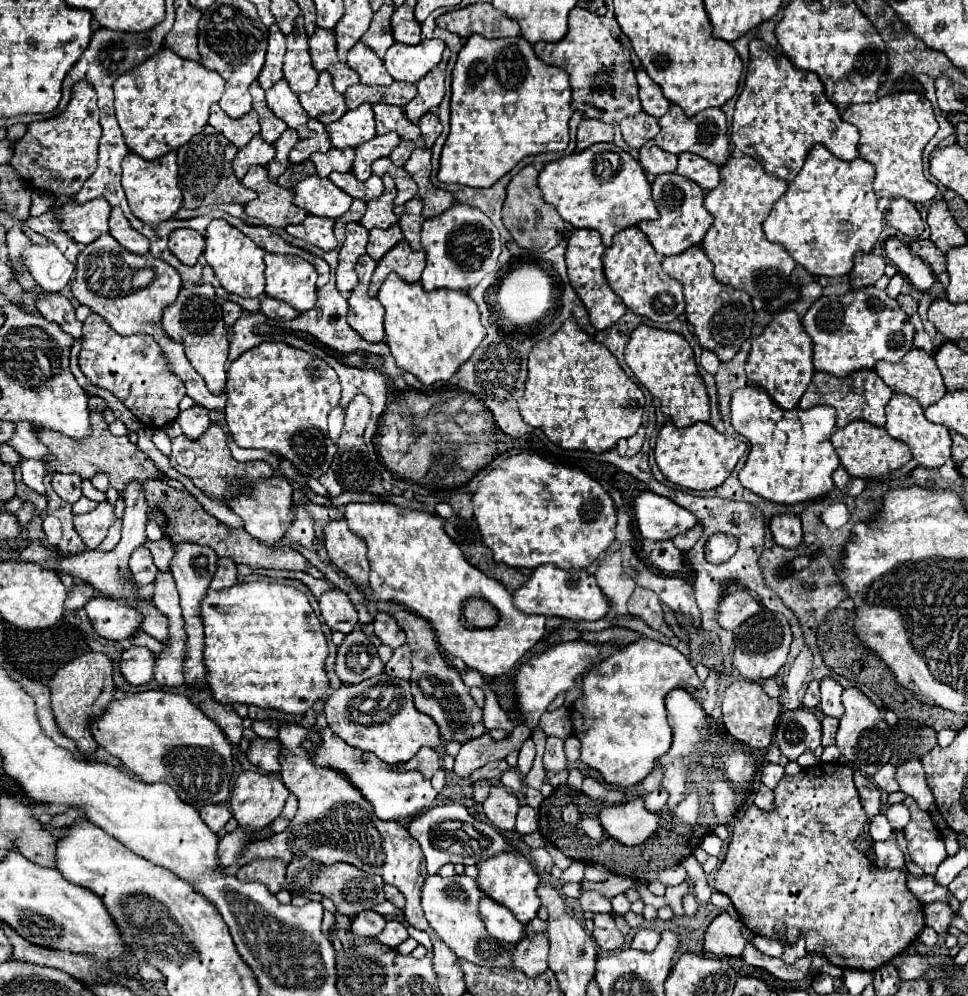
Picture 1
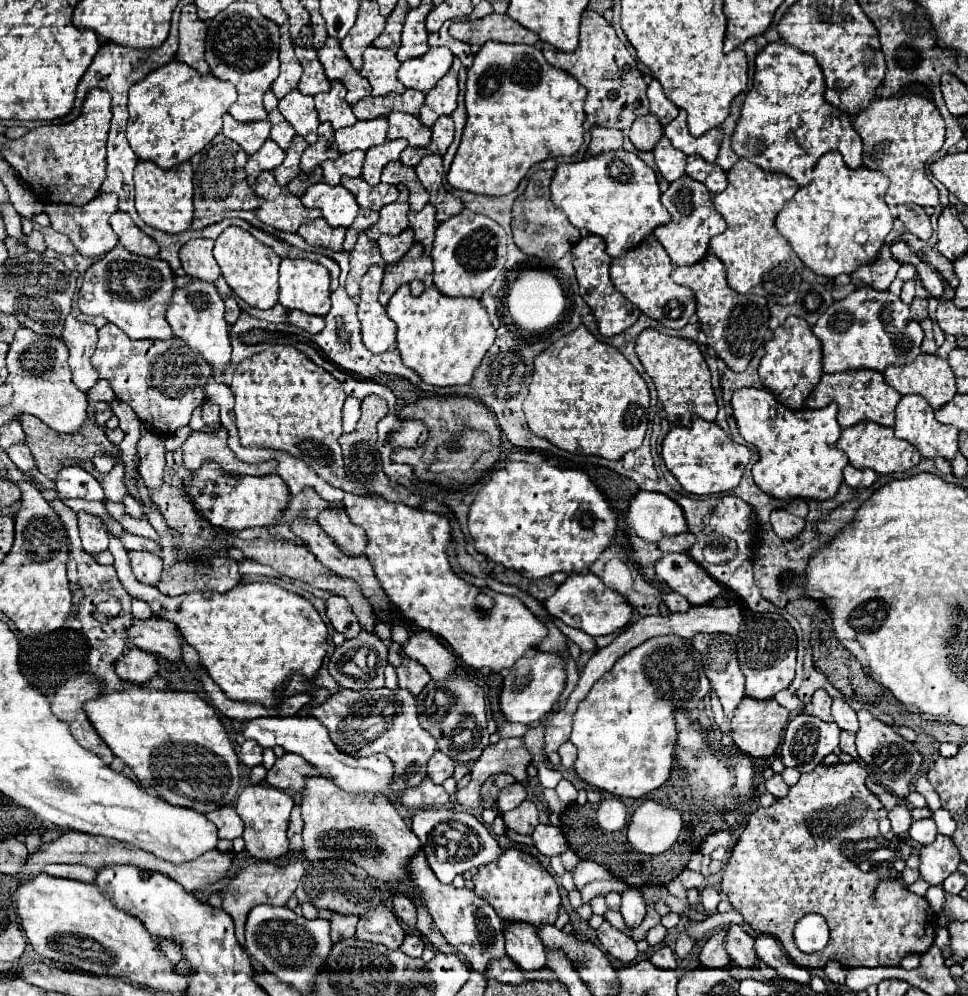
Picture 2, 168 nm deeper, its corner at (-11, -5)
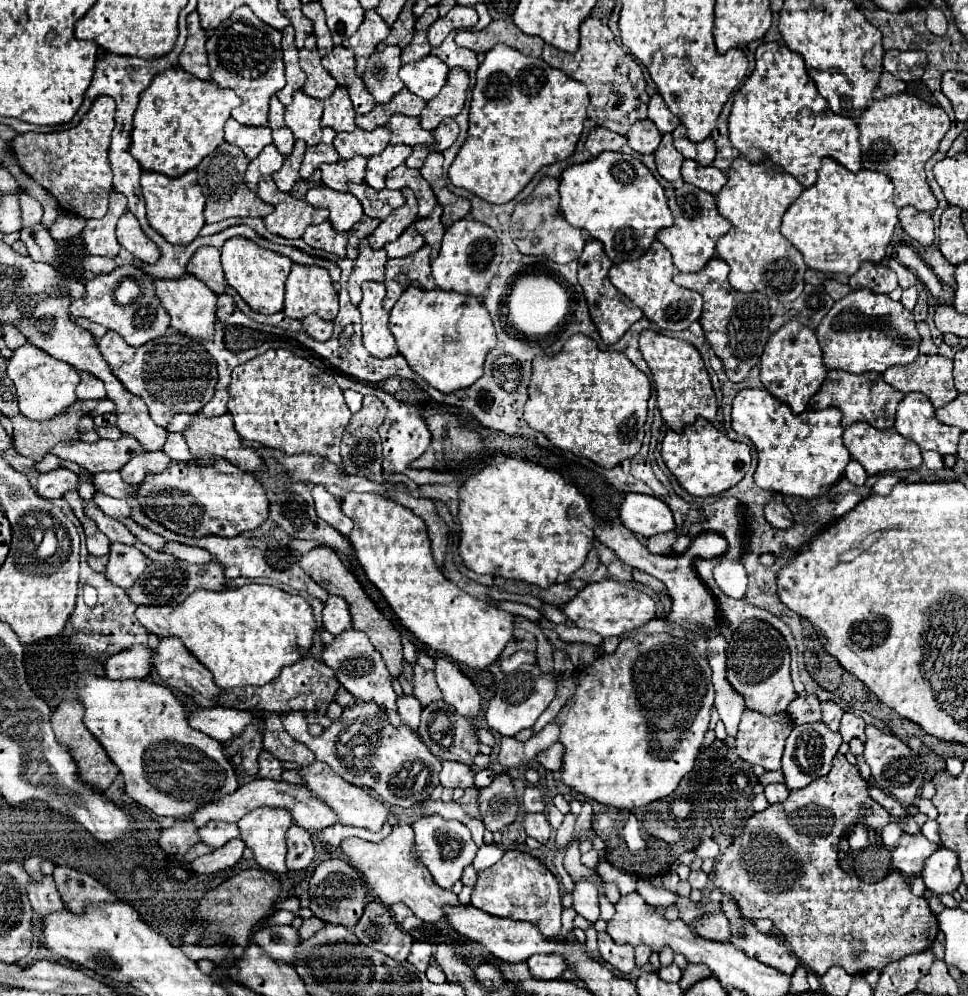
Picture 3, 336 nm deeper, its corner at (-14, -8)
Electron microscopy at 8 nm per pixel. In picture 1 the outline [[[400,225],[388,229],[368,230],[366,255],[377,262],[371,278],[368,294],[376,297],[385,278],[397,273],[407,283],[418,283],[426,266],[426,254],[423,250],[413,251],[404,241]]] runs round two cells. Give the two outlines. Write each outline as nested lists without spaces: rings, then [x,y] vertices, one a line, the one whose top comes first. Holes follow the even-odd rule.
[[[392,225],[388,229],[370,229],[368,230],[368,243],[366,246],[366,255],[369,255],[373,261],[379,262],[385,253],[388,253],[396,243],[404,240],[400,225]]]
[[[401,240],[377,262],[368,294],[376,297],[385,278],[392,273],[397,273],[407,283],[418,283],[425,266],[426,254],[423,250],[413,251],[407,241]]]

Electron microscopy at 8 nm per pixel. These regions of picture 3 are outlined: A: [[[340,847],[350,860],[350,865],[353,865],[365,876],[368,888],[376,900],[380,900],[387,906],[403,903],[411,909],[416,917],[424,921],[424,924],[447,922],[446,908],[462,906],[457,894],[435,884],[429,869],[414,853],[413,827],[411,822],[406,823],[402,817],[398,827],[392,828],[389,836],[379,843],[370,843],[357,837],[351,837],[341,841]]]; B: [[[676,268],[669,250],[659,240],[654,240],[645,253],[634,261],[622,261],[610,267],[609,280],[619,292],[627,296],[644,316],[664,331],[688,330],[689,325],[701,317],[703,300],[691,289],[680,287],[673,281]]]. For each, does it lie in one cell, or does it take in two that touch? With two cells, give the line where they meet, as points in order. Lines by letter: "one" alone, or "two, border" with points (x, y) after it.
A: one
B: one

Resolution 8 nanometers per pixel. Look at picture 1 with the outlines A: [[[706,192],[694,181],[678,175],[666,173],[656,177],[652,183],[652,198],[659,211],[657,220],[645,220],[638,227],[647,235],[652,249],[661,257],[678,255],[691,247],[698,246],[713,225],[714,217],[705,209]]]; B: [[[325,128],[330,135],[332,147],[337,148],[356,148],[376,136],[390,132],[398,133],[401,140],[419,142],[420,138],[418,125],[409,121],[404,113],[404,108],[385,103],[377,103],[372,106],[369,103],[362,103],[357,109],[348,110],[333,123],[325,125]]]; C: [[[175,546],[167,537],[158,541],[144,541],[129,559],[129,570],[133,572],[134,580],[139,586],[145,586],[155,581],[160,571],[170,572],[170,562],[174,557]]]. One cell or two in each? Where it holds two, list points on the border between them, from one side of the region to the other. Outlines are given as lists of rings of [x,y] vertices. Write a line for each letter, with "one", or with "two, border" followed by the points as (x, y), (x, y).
A: one
B: two, border (372, 106), (374, 121), (377, 135)
C: two, border (144, 545), (152, 556), (153, 564), (159, 571)

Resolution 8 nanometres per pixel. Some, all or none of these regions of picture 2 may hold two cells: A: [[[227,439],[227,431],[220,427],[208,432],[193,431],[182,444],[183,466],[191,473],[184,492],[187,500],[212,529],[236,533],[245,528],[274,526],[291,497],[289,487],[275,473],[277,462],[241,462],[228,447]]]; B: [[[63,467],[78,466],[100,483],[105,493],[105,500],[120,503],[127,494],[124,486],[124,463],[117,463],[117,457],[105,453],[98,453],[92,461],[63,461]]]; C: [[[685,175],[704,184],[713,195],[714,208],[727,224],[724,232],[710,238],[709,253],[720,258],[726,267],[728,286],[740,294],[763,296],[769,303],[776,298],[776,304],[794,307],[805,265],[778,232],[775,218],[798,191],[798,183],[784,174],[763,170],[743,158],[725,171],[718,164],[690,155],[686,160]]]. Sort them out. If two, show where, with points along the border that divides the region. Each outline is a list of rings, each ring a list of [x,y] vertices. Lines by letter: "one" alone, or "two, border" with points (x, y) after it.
A: two, border (191, 473), (206, 461), (214, 461), (222, 469), (231, 473), (250, 475), (275, 473)
B: two, border (92, 461), (91, 463), (101, 473), (105, 473), (117, 463)
C: two, border (727, 171), (727, 184), (722, 190), (713, 195)

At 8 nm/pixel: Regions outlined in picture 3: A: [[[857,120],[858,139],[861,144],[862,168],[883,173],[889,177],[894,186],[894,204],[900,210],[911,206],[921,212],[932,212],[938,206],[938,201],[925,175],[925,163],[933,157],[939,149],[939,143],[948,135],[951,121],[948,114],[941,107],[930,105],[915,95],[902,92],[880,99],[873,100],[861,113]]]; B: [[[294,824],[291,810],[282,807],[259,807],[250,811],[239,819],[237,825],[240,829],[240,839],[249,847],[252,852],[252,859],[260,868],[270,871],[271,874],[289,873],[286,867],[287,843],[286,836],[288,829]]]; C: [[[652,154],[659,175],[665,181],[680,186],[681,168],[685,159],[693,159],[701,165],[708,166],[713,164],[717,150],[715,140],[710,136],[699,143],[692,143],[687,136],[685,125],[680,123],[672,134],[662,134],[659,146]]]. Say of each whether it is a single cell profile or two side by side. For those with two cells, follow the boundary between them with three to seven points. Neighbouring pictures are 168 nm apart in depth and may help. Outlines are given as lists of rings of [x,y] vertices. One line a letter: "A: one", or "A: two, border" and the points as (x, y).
A: one
B: one
C: two, border (672, 134), (671, 138), (674, 147), (685, 158)

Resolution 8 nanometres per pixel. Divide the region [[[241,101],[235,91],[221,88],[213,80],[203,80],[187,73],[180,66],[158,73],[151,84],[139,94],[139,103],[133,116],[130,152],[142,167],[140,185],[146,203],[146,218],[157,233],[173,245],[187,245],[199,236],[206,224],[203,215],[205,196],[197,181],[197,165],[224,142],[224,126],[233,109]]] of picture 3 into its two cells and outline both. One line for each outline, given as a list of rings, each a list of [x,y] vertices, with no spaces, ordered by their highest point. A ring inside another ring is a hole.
[[[180,66],[158,73],[139,94],[133,116],[130,152],[142,170],[156,171],[167,177],[179,177],[196,170],[204,157],[224,142],[224,126],[241,101],[235,91],[221,88],[213,80],[203,80]]]
[[[142,170],[140,185],[146,203],[146,218],[157,233],[173,245],[187,245],[199,236],[206,224],[203,215],[205,196],[197,181],[196,170],[187,171],[179,177],[167,177],[156,171]]]

